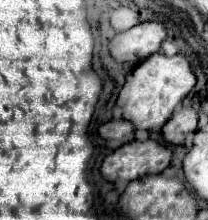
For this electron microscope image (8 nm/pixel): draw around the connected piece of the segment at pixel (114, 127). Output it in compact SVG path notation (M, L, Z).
M112 119L112 121L108 121L108 123L104 123L104 125L98 127L98 135L104 141L112 141L112 144L116 146L130 141L132 133L134 133L132 123L122 121L122 119Z

